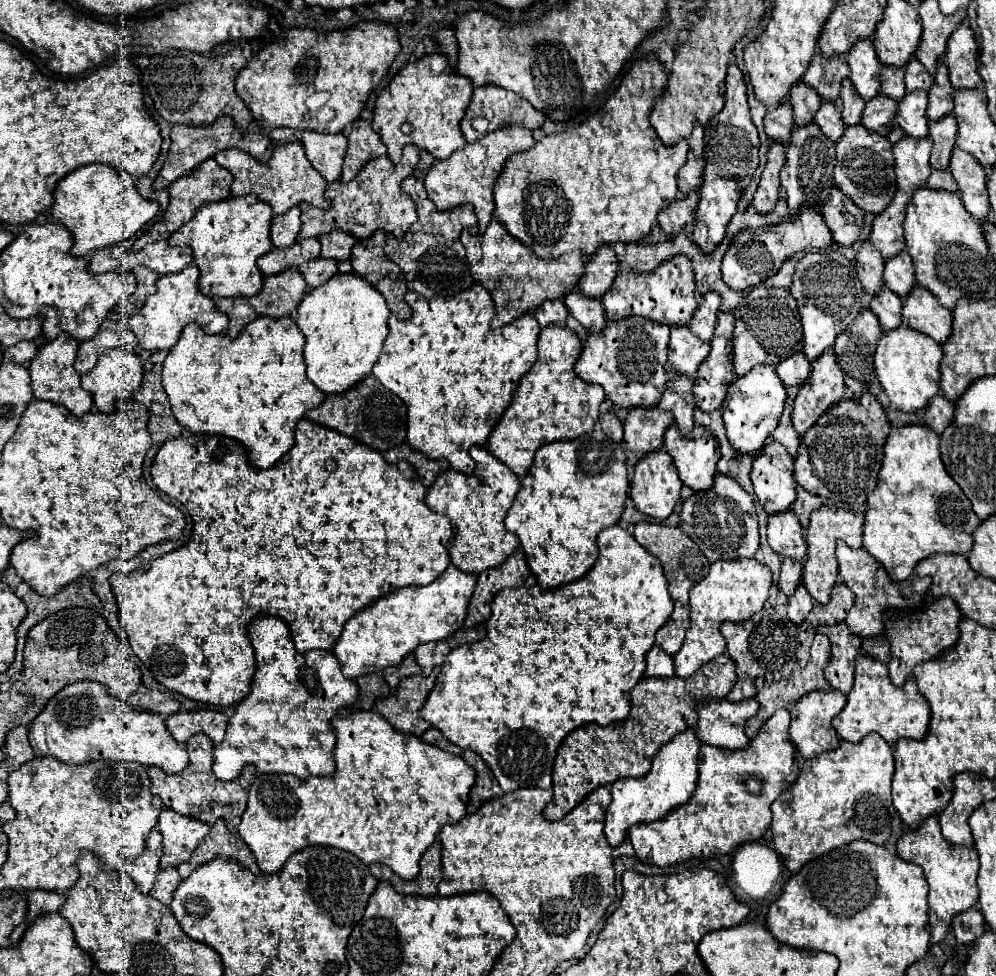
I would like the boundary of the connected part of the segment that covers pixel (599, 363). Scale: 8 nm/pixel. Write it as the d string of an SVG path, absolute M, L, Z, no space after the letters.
M642 317L608 321L600 333L592 333L576 363L576 375L586 383L600 385L620 409L656 407L668 383L664 373L670 327Z

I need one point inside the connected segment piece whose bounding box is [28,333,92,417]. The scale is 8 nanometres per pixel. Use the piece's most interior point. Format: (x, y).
(54, 379)

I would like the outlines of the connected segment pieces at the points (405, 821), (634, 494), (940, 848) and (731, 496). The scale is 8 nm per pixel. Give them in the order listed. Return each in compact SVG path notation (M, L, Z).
M358 711L348 717L334 717L338 771L332 777L298 779L294 775L258 775L250 787L248 807L238 825L238 833L254 853L258 867L266 875L278 873L288 857L308 845L330 845L350 851L366 865L388 865L398 877L410 881L420 871L420 857L436 841L442 825L458 823L466 815L474 769L452 753L424 743L418 737L398 733L374 711Z
M664 447L644 455L638 461L638 465L634 467L630 497L640 513L644 513L656 521L664 521L674 513L674 507L680 501L680 489L682 489L682 481L678 479L678 471L672 463L672 457L664 451Z
M928 817L920 829L908 831L898 841L898 857L904 861L912 861L924 869L924 877L930 885L928 903L930 903L930 929L932 929L932 943L940 943L950 933L950 925L954 915L960 911L974 907L978 903L978 853L976 849L968 849L962 845L948 843L942 833L936 817Z
M718 473L714 487L708 491L694 493L688 501L682 503L680 511L680 529L700 547L700 551L710 561L732 561L742 557L754 557L760 547L758 539L758 519L752 497L728 475Z

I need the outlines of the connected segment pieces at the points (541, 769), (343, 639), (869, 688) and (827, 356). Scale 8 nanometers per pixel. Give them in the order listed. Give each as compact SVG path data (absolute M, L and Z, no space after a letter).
M620 525L608 527L598 535L598 549L600 557L596 565L578 581L570 585L562 585L550 591L540 591L540 587L524 587L524 589L504 589L496 599L492 601L492 615L486 621L486 637L482 641L476 641L472 645L460 645L456 647L444 661L442 671L436 679L436 685L432 693L426 699L426 705L420 709L420 717L432 727L436 727L450 743L462 747L462 749L472 749L476 751L492 769L496 781L500 783L504 793L522 789L522 787L542 787L542 789L552 789L552 765L558 747L562 745L564 737L586 725L586 723L598 723L598 725L610 725L624 721L630 711L630 691L632 687L642 679L646 671L646 653L654 647L654 635L660 627L664 627L666 619L672 613L672 599L668 595L668 579L664 577L660 561L656 561L648 551Z
M450 565L436 581L432 581L426 587L404 587L398 589L394 593L384 595L382 599L378 599L376 603L372 603L370 607L366 607L364 611L356 613L354 619L350 619L344 625L344 631L334 647L334 657L338 659L342 673L348 679L356 679L360 675L370 675L370 673L378 673L386 667L392 665L400 665L402 659L412 653L418 645L428 643L428 641L440 641L446 639L448 635L452 635L454 631L458 631L464 625L464 615L468 609L468 599L472 597L472 591L476 587L476 575L468 575L460 569L456 569L454 565Z
M868 655L856 657L856 673L854 687L848 693L846 707L832 719L832 727L836 733L852 743L860 743L866 735L878 733L888 743L896 743L902 737L924 739L930 725L930 707L926 699L920 695L916 681L908 679L904 687L892 685L888 677L888 667Z
M828 349L820 355L820 359L812 363L812 373L806 383L800 385L800 393L794 401L792 423L798 435L802 437L816 423L816 419L832 405L842 401L844 395L846 387L842 371L836 365L832 349Z

